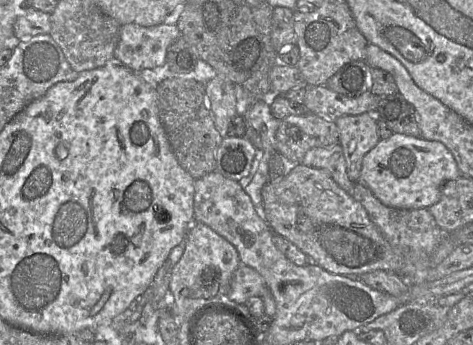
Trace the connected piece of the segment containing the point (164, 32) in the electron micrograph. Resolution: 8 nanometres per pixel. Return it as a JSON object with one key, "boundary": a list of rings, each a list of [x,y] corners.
{"boundary":[[[172,18],[149,27],[134,23],[122,25],[114,58],[135,72],[160,67],[166,63],[168,47],[180,36]]]}

